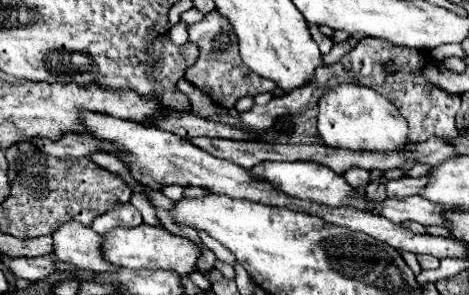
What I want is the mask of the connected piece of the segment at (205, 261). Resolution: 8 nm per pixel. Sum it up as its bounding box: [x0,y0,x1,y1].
[198,247,216,273]

